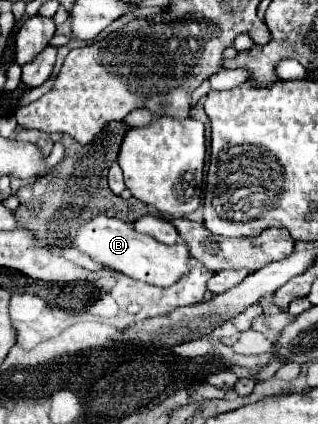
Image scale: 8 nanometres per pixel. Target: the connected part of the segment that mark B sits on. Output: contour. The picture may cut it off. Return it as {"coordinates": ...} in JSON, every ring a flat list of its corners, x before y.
{"coordinates":[[97,215,77,227,77,233,71,239,71,243,75,249,79,249,79,253,89,255,93,261,103,263,105,267,121,271,149,285,169,287,175,281,179,281,181,275,189,273,189,251,181,241,177,241,173,247,161,245,153,237,137,233,131,223,125,223,121,219]]}

